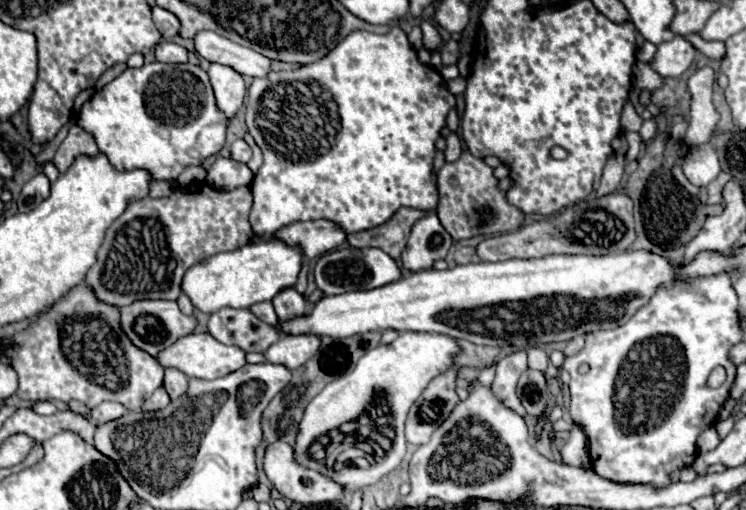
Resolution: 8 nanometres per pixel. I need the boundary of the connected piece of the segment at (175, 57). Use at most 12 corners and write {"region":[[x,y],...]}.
{"region":[[162,40],[156,46],[158,62],[188,62],[188,50]]}

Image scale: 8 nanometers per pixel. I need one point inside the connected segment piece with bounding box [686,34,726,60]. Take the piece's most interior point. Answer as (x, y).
(712, 50)

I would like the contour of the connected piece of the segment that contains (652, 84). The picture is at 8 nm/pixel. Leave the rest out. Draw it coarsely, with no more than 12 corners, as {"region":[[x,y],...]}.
{"region":[[636,60],[632,86],[654,92],[662,78],[648,64]]}

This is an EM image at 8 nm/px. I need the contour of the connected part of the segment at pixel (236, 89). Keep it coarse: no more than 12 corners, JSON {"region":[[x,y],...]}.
{"region":[[210,64],[208,76],[228,120],[246,95],[234,68]]}

